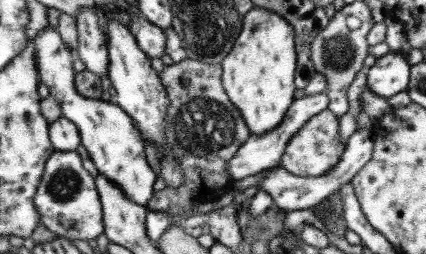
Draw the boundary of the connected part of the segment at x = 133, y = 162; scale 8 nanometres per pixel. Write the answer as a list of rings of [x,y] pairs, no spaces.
[[[48,26],[38,34],[36,63],[39,65],[40,83],[48,87],[48,95],[59,103],[61,117],[68,119],[77,128],[80,145],[86,149],[97,173],[118,186],[128,200],[146,207],[155,193],[152,186],[156,179],[144,158],[143,139],[132,119],[110,100],[104,102],[80,96],[75,87],[72,54],[54,27]]]

